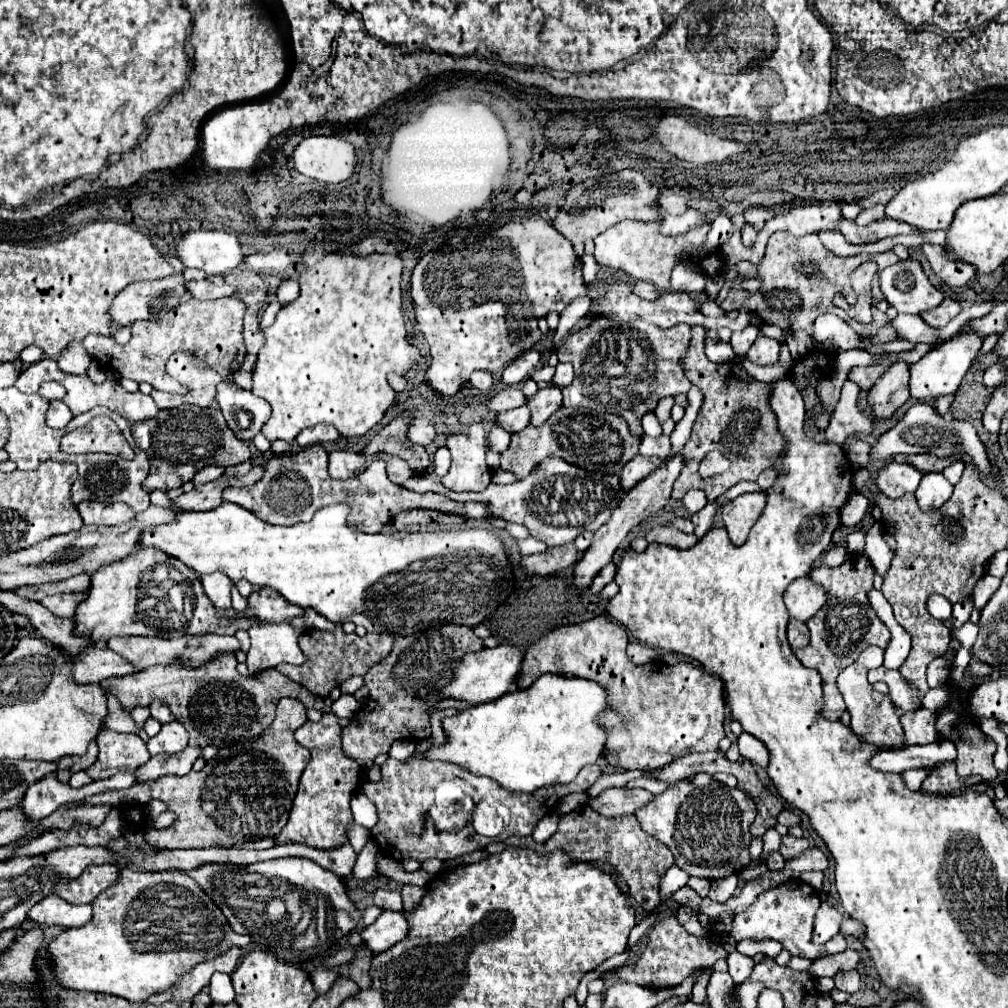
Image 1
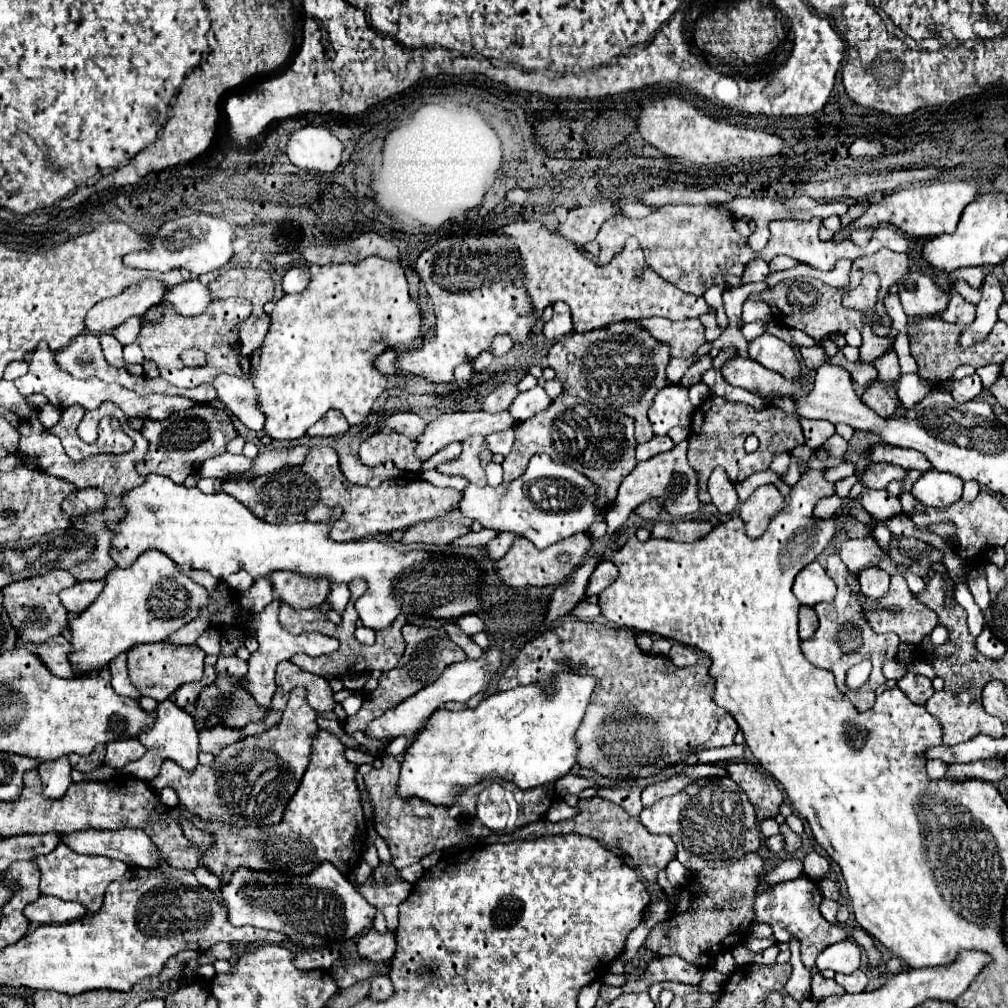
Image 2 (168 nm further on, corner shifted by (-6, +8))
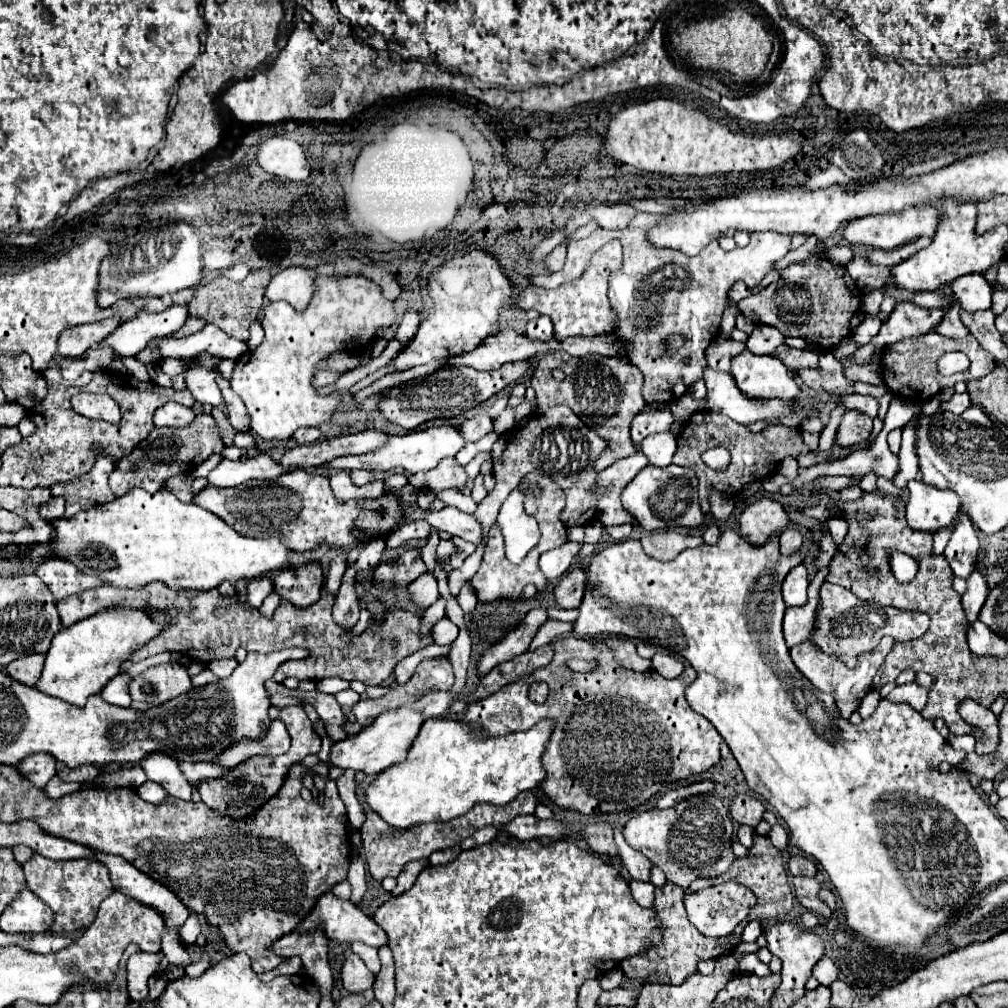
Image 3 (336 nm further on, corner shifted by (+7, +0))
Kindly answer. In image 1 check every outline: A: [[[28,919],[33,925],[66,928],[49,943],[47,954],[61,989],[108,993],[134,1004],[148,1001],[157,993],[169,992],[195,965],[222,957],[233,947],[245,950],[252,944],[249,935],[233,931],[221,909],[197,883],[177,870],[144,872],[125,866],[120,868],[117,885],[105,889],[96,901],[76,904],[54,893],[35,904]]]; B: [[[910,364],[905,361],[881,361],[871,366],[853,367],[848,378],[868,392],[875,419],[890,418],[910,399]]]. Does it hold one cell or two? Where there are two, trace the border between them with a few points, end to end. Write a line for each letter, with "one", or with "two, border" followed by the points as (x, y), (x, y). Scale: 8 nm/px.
A: two, border (92, 903), (91, 918), (85, 924), (66, 928)
B: two, border (892, 364), (880, 375), (868, 391)

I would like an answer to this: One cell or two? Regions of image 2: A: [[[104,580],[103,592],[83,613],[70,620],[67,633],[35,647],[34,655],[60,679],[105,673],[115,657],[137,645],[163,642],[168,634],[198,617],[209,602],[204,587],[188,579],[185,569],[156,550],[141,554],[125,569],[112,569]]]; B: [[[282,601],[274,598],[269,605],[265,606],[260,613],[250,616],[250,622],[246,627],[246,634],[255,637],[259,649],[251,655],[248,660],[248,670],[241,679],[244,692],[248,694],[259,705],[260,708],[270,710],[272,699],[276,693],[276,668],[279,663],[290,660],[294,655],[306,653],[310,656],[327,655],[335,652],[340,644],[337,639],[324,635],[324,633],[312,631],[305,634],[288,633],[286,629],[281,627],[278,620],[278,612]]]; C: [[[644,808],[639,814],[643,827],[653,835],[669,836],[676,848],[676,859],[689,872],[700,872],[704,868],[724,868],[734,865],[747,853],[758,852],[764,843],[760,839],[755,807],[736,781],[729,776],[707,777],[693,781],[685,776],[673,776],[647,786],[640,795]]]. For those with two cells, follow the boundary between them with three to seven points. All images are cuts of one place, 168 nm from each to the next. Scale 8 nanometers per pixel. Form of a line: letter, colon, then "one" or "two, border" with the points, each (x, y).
A: two, border (68, 632), (69, 649), (67, 657), (72, 671), (76, 675)
B: one
C: two, border (694, 781), (678, 792), (669, 796), (663, 796), (644, 807)

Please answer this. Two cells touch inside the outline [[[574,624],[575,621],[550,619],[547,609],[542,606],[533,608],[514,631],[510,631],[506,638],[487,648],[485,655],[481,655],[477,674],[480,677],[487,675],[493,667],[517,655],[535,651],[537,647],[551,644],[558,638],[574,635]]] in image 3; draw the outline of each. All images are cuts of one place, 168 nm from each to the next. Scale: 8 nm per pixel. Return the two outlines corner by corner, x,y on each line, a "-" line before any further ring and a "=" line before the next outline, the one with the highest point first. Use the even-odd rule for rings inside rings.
542,606
530,610
524,616
524,620
514,628
514,631
510,631
506,638
501,639
493,647
487,648
485,655
481,655
476,670
477,674
480,677
487,675
496,665
500,665
504,661
509,661
517,657
517,655
529,651
534,636
548,618
549,613
=
548,618
548,620
541,625
538,633
534,636
529,651
535,651
537,647
551,644
558,638
574,635
574,624
575,621
566,621
564,619
553,620

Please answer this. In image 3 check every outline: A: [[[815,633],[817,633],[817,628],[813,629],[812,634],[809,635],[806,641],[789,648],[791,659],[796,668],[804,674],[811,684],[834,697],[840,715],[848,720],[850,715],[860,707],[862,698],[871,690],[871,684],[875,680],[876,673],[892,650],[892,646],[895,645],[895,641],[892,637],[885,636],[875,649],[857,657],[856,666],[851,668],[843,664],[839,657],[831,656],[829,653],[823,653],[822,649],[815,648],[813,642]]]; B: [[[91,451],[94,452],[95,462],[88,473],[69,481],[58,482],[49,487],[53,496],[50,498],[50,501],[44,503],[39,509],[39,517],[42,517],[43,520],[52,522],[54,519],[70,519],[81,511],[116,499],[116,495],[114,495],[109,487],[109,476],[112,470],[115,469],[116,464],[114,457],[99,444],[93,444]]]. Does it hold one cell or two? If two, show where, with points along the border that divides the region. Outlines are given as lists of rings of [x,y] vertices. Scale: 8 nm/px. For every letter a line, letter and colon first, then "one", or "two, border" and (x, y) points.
A: one
B: two, border (53, 496), (60, 495), (65, 500), (63, 517)

